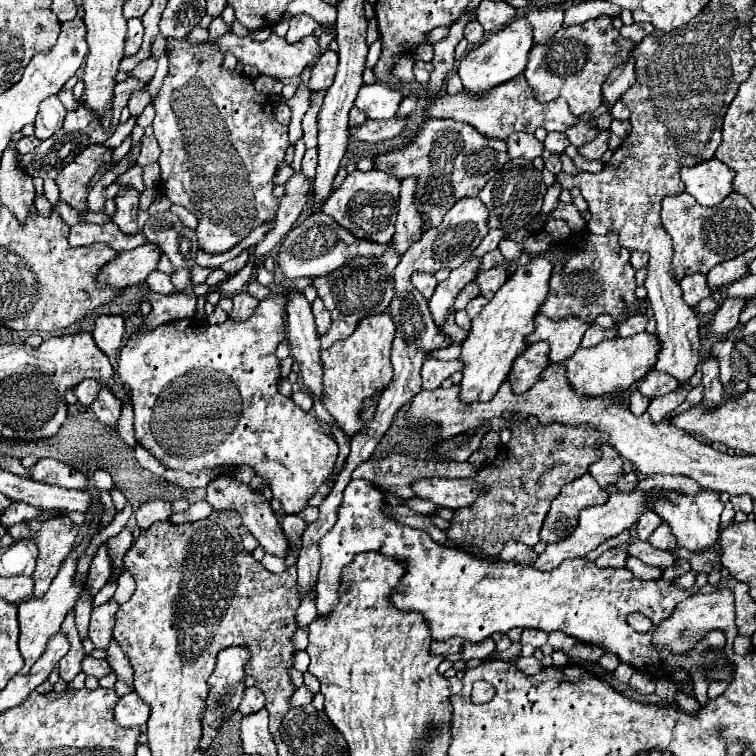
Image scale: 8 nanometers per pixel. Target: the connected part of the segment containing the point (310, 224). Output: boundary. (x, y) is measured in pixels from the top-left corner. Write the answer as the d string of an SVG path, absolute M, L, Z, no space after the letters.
M318 211L308 215L304 221L300 221L282 241L278 251L278 265L284 273L284 277L296 279L296 277L322 277L326 273L332 273L344 265L348 265L354 257L380 257L386 249L392 249L394 241L388 243L376 243L370 239L358 239L348 229L334 223L332 217Z

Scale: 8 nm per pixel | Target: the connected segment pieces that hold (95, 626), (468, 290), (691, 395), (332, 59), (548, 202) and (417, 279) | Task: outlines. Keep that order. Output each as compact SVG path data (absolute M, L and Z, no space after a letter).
M108 601L92 611L88 637L98 649L106 649L112 641L112 625L114 625L116 611L118 611L118 603L114 603L114 601Z
M476 281L468 283L468 285L458 293L456 303L454 303L454 309L456 309L456 311L464 309L464 307L466 307L466 303L468 303L468 301L472 301L474 297L478 297L478 295L480 295L480 287L478 287L478 283L476 283Z
M700 384L696 386L695 388L691 389L685 399L685 401L678 406L676 409L674 409L667 418L670 419L670 417L674 417L674 415L678 415L680 413L683 413L684 411L687 411L688 409L694 407L694 405L697 405L700 403L703 398L703 385Z
M328 49L316 61L316 65L310 69L310 81L308 81L310 91L324 91L324 89L328 89L328 85L332 85L334 73L336 73L336 53Z
M554 183L552 187L548 187L548 191L546 191L546 195L544 195L544 205L542 205L542 215L548 215L552 209L556 209L556 205L558 205L558 195L560 195L560 185L558 183Z
M414 273L412 275L412 283L414 283L414 287L418 287L424 293L424 297L430 297L434 293L438 281L428 273Z

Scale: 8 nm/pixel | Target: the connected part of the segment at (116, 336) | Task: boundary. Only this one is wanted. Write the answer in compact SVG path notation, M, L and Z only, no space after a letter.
M100 315L94 321L92 337L94 337L96 345L108 355L108 359L114 367L116 367L116 353L120 349L124 331L126 331L124 329L124 319L120 315Z

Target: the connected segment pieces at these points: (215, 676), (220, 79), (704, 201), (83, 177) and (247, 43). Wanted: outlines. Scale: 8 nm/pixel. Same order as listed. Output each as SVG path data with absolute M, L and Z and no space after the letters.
M226 647L226 649L222 649L222 651L218 653L218 657L216 657L214 673L212 673L210 679L208 679L210 693L208 693L206 711L204 711L204 717L202 717L202 741L200 741L202 753L206 753L208 745L210 745L212 739L216 737L216 729L220 727L220 721L232 717L234 711L236 711L238 705L240 705L242 691L244 691L244 671L242 671L242 669L244 669L248 657L250 657L250 653L248 653L248 649L244 649L244 647Z
M186 39L182 41L170 41L168 47L172 49L168 53L168 59L170 59L170 71L164 79L164 85L154 101L154 107L156 107L156 117L154 117L154 137L158 139L158 145L162 149L160 153L160 167L162 167L162 177L160 177L160 191L174 203L174 205L182 205L186 209L190 209L196 219L198 219L198 227L196 227L196 235L198 235L198 247L206 253L226 253L230 249L234 249L244 237L248 237L248 233L274 219L276 217L276 209L278 209L278 197L274 195L274 177L280 169L280 165L284 163L284 155L286 155L286 149L290 147L288 143L288 127L278 123L272 115L272 101L268 95L264 93L258 93L254 89L254 85L248 81L246 75L240 75L236 71L224 71L222 69L222 57L216 53L216 49L208 49L208 43L202 43L202 45L190 45Z
M712 157L692 167L682 167L680 177L688 195L692 195L702 207L712 207L732 193L734 169Z
M90 145L80 155L74 157L68 165L62 167L62 171L56 177L56 185L60 189L60 199L72 205L78 211L86 211L86 183L96 173L96 169L110 161L112 149L104 145Z
M232 31L210 41L214 47L218 47L218 51L224 55L224 53L232 53L242 65L254 65L260 69L260 73L264 75L272 75L272 77L292 77L292 75L300 75L304 71L304 67L320 55L320 43L318 43L318 37L310 35L310 37L304 37L304 41L298 41L298 43L286 43L284 39L276 37L276 35L270 35L266 41L258 43L258 41L252 41L250 37L238 37L234 35Z

